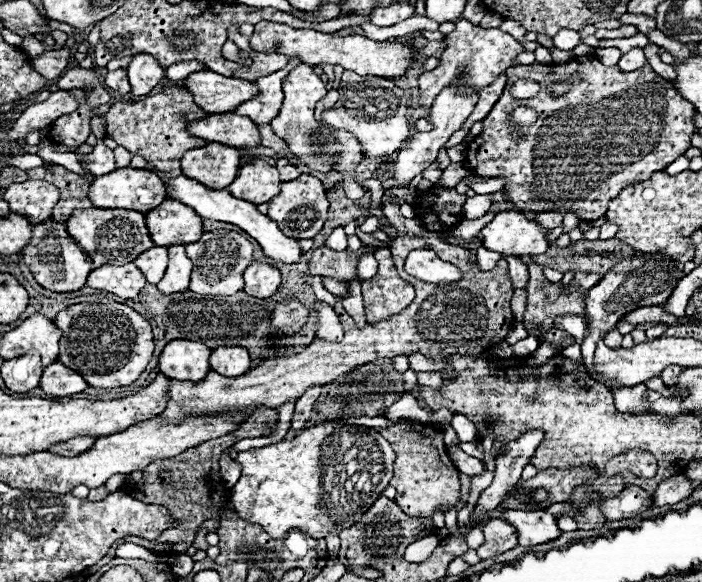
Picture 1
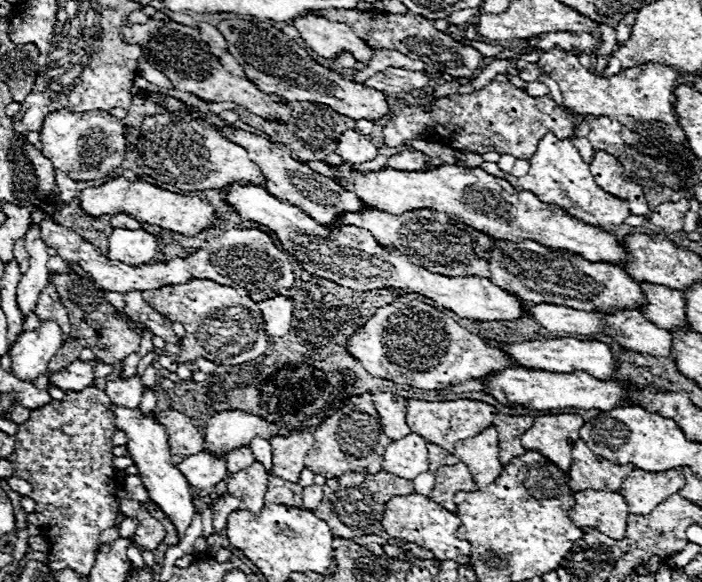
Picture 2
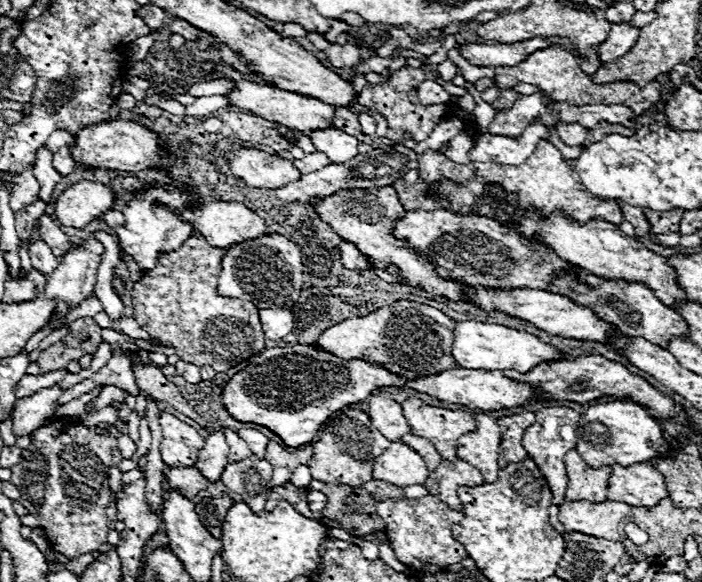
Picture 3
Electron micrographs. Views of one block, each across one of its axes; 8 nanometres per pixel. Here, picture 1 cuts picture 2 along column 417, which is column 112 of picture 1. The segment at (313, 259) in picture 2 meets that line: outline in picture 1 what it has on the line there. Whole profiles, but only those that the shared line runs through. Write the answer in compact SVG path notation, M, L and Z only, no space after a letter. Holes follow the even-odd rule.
M134 262L124 266L102 264L88 274L86 286L102 292L112 292L120 298L136 298L136 294L140 294L140 290L146 286L146 276L134 266Z

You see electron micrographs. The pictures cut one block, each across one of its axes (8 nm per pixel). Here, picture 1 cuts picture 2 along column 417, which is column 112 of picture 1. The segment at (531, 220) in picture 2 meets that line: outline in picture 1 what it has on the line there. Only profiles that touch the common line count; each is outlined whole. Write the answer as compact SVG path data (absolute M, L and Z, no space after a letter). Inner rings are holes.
M126 166L126 168L112 170L110 174L98 176L90 184L88 198L98 208L128 208L128 210L138 210L138 212L150 212L154 206L158 206L166 198L166 186L150 170L138 170L138 168Z

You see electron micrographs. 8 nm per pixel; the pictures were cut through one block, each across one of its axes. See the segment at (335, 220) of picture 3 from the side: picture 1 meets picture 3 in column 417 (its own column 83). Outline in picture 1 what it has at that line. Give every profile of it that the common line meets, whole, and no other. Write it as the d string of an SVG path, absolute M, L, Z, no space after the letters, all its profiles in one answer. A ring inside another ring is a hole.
M54 218L32 226L32 240L22 250L22 256L36 282L52 292L76 292L84 288L86 274L90 274L92 270L92 258L82 252L74 238L66 232L66 222L58 222Z

